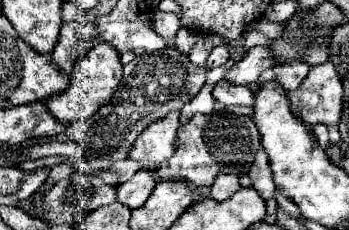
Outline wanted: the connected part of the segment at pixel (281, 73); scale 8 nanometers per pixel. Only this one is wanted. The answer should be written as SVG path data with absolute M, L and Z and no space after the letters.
M292 61L292 63L278 63L272 65L270 69L266 69L264 73L260 73L260 83L266 81L276 81L284 87L286 93L298 89L300 81L304 81L304 77L308 75L310 65L306 61Z

